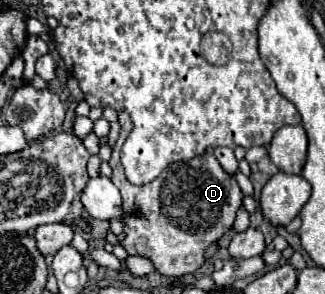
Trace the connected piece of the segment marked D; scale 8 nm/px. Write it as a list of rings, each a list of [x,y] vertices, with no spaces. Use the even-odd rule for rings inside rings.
[[[128,112],[118,114],[122,130],[120,136],[112,148],[112,182],[120,188],[120,194],[124,196],[124,208],[126,212],[142,210],[142,218],[128,216],[122,220],[126,238],[122,240],[122,246],[130,256],[142,256],[148,258],[156,272],[180,278],[186,274],[196,272],[204,264],[204,252],[210,244],[218,242],[226,230],[232,228],[236,210],[242,206],[242,190],[236,184],[234,176],[226,174],[218,160],[212,154],[196,156],[188,162],[172,164],[172,168],[166,168],[156,180],[144,186],[134,186],[126,180],[124,168],[120,164],[120,150],[126,140],[126,136],[132,130],[132,120]]]

